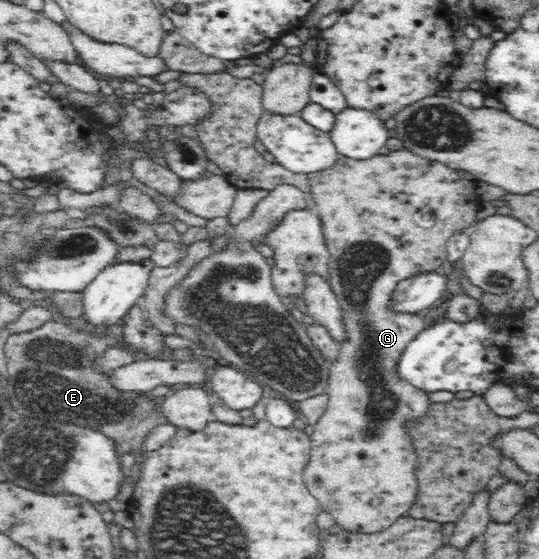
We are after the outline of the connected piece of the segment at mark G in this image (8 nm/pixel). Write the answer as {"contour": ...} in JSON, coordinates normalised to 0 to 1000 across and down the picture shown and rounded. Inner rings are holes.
{"contour":[[[755,267],[737,272],[724,272],[718,279],[698,277],[679,286],[657,286],[644,279],[631,277],[618,299],[597,302],[571,313],[579,340],[575,352],[586,361],[586,381],[597,390],[603,403],[603,424],[609,429],[610,449],[614,451],[609,497],[612,512],[620,512],[620,521],[627,531],[636,569],[636,608],[629,610],[629,630],[623,644],[614,644],[610,658],[610,696],[607,698],[610,728],[583,760],[581,778],[575,778],[577,803],[573,821],[560,843],[560,852],[568,859],[568,869],[583,884],[583,891],[597,902],[605,918],[616,921],[635,950],[646,953],[668,953],[681,957],[699,957],[703,952],[720,950],[738,928],[757,925],[757,916],[776,894],[776,855],[772,853],[772,834],[776,834],[776,810],[772,787],[764,769],[772,758],[783,757],[798,733],[801,719],[794,699],[787,694],[768,691],[761,682],[744,673],[742,646],[751,640],[753,626],[766,608],[794,587],[794,569],[768,558],[746,558],[735,553],[729,544],[729,522],[737,508],[750,499],[811,483],[818,472],[827,472],[829,465],[829,426],[839,415],[868,410],[876,411],[881,401],[883,376],[887,376],[887,351],[879,351],[879,315],[872,308],[842,308],[839,301],[796,283],[776,279]]]}

